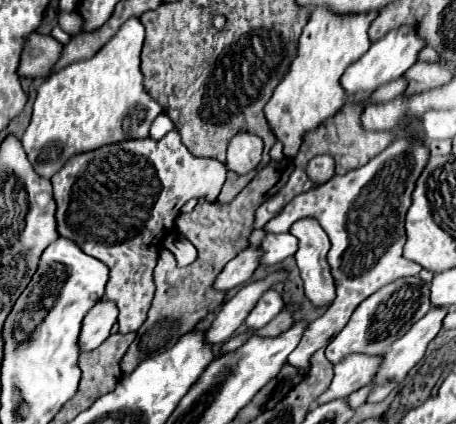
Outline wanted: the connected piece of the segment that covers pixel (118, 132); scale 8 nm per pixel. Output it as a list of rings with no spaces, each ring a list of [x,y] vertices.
[[[131,17],[91,59],[71,63],[41,83],[31,123],[21,139],[35,173],[51,179],[77,153],[117,141],[149,137],[149,127],[163,113],[163,107],[143,87],[143,73],[139,69],[143,39],[145,27],[137,17]]]

